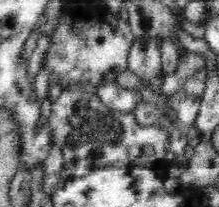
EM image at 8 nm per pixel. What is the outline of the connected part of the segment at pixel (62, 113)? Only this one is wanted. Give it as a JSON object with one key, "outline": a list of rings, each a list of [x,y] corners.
{"outline":[[[63,91],[52,101],[48,118],[51,126],[51,145],[62,150],[63,172],[67,177],[83,177],[91,170],[101,169],[107,164],[131,165],[143,160],[141,165],[154,167],[163,160],[172,134],[158,123],[141,126],[135,121],[133,112],[113,110],[93,93],[85,91]]]}

